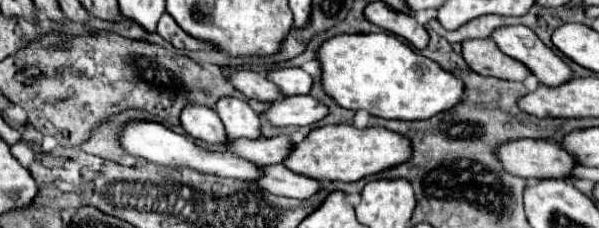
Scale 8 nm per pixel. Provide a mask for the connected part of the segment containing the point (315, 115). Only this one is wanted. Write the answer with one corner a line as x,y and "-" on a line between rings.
294,95
284,97
282,101
272,103
272,107
266,111
266,119
272,125
312,125
322,121
328,115
328,107
310,97
310,95

